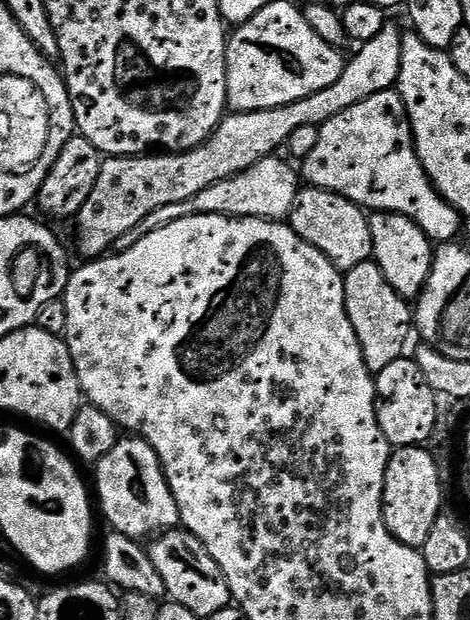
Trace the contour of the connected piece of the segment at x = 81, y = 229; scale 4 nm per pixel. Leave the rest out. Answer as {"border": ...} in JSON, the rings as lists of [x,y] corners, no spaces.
{"border":[[[386,24],[374,40],[363,43],[357,50],[360,51],[353,58],[345,61],[342,76],[338,76],[330,88],[322,88],[322,92],[314,92],[278,108],[225,113],[211,138],[195,150],[131,154],[129,158],[105,157],[94,192],[90,192],[90,200],[82,204],[74,219],[81,259],[105,257],[115,247],[118,236],[126,236],[126,232],[150,216],[154,208],[190,200],[198,196],[202,188],[232,178],[238,172],[246,172],[246,168],[258,164],[258,160],[273,157],[280,145],[288,144],[297,128],[326,124],[326,120],[334,120],[338,112],[346,112],[346,108],[354,108],[354,104],[362,104],[362,100],[378,92],[393,89],[402,68],[402,30]]]}

